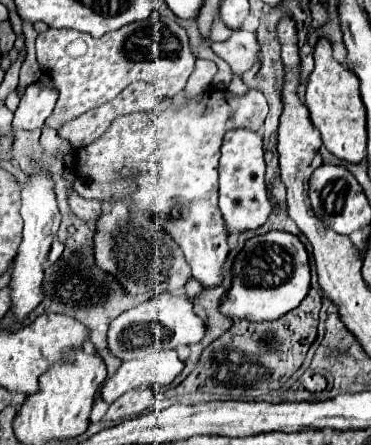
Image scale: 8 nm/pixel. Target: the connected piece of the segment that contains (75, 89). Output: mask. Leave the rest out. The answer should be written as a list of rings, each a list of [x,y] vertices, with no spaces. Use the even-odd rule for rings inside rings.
[[[146,19],[130,23],[118,31],[110,31],[100,39],[72,29],[46,29],[36,37],[36,61],[60,91],[54,113],[48,125],[60,127],[78,115],[100,107],[114,99],[124,87],[134,81],[146,81],[162,89],[166,97],[180,93],[194,69],[186,31],[168,19]]]

